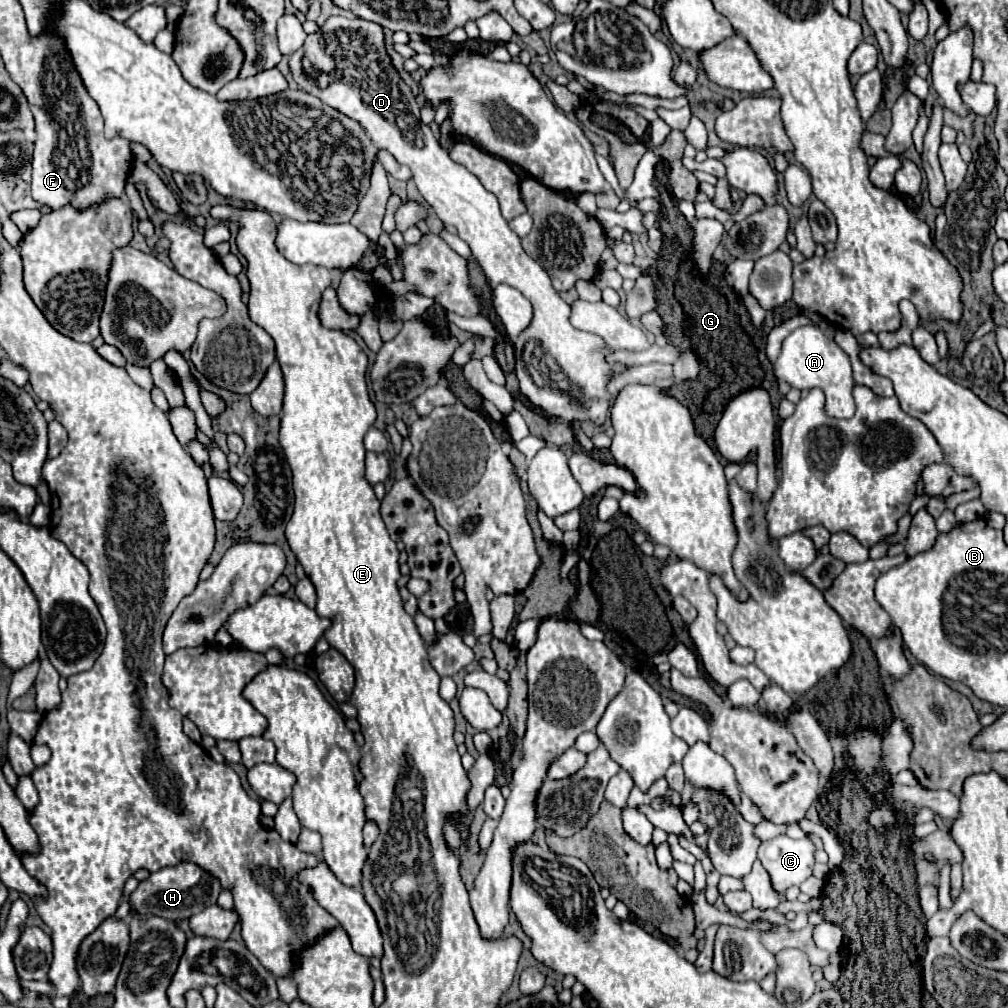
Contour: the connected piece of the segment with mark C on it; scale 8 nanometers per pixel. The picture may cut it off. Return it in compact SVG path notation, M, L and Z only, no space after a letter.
M780 834L760 844L758 858L770 874L774 890L784 894L790 886L800 886L812 874L814 850L816 844L812 838L794 840Z

